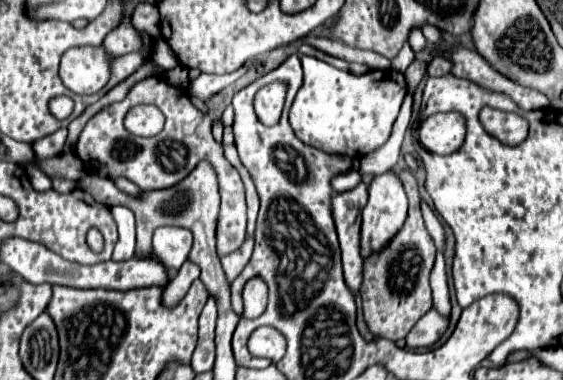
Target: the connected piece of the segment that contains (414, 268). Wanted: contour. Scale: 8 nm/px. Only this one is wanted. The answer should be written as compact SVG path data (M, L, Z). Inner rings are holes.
M412 171L400 173L402 185L406 189L410 211L402 231L392 239L392 243L380 253L370 255L364 261L364 281L360 287L364 319L374 337L386 337L392 341L404 339L418 319L432 309L432 291L430 291L430 271L434 267L434 241L426 231L422 211L420 211L420 193Z

